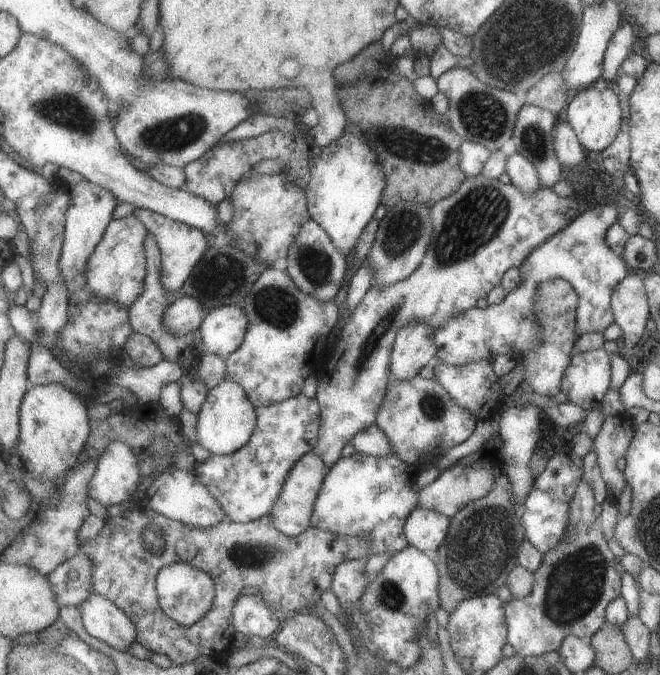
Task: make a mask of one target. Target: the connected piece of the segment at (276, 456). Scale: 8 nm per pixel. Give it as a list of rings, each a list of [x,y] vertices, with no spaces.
[[[301,393],[274,405],[258,407],[257,412],[258,428],[254,430],[251,440],[242,449],[228,455],[213,454],[203,463],[198,463],[197,470],[195,470],[203,484],[219,500],[220,505],[223,505],[230,522],[248,523],[271,515],[278,504],[279,497],[282,496],[291,470],[307,453],[317,450],[320,441],[322,410],[319,401],[309,398],[307,394]]]

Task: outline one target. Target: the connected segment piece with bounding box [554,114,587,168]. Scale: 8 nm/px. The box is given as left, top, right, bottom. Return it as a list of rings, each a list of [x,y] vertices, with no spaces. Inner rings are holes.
[[[562,114],[554,128],[554,151],[558,161],[569,168],[577,166],[581,160],[587,160],[587,151],[579,144],[573,129],[563,120]]]

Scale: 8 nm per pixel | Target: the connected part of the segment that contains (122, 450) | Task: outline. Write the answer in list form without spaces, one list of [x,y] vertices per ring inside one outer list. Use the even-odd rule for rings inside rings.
[[[113,441],[99,460],[97,474],[90,486],[92,498],[104,507],[126,503],[134,499],[142,481],[137,454],[123,441]]]

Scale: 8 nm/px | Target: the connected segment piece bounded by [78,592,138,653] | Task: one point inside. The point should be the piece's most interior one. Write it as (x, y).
(102, 618)

